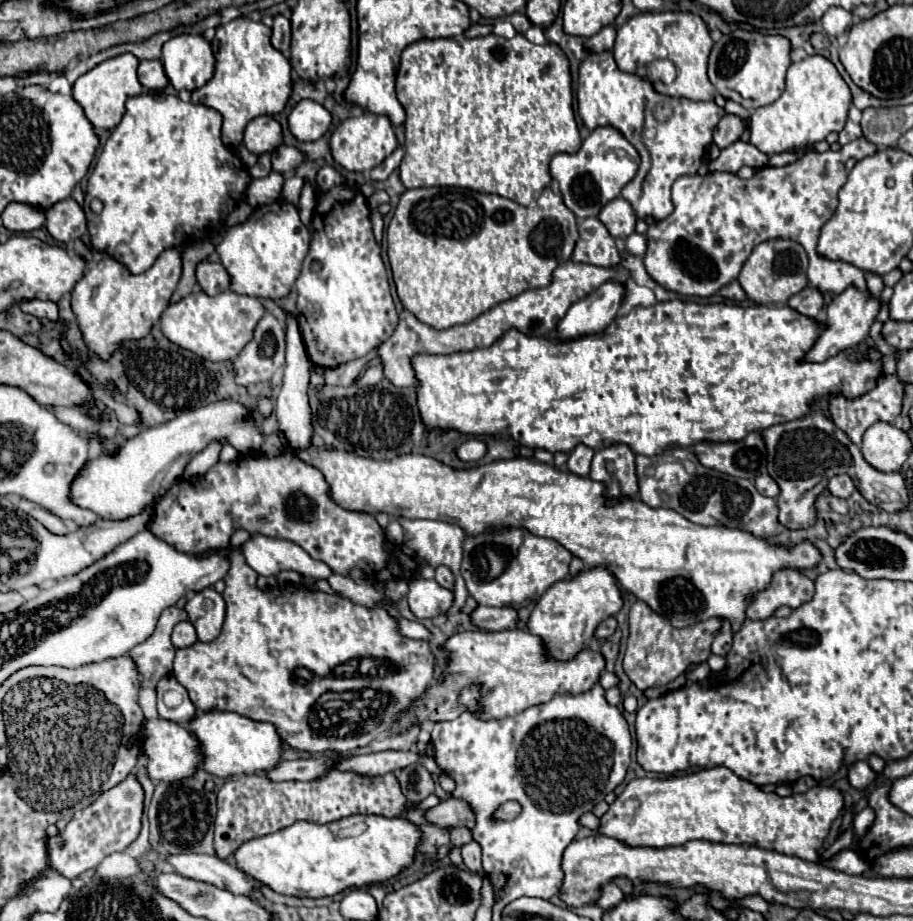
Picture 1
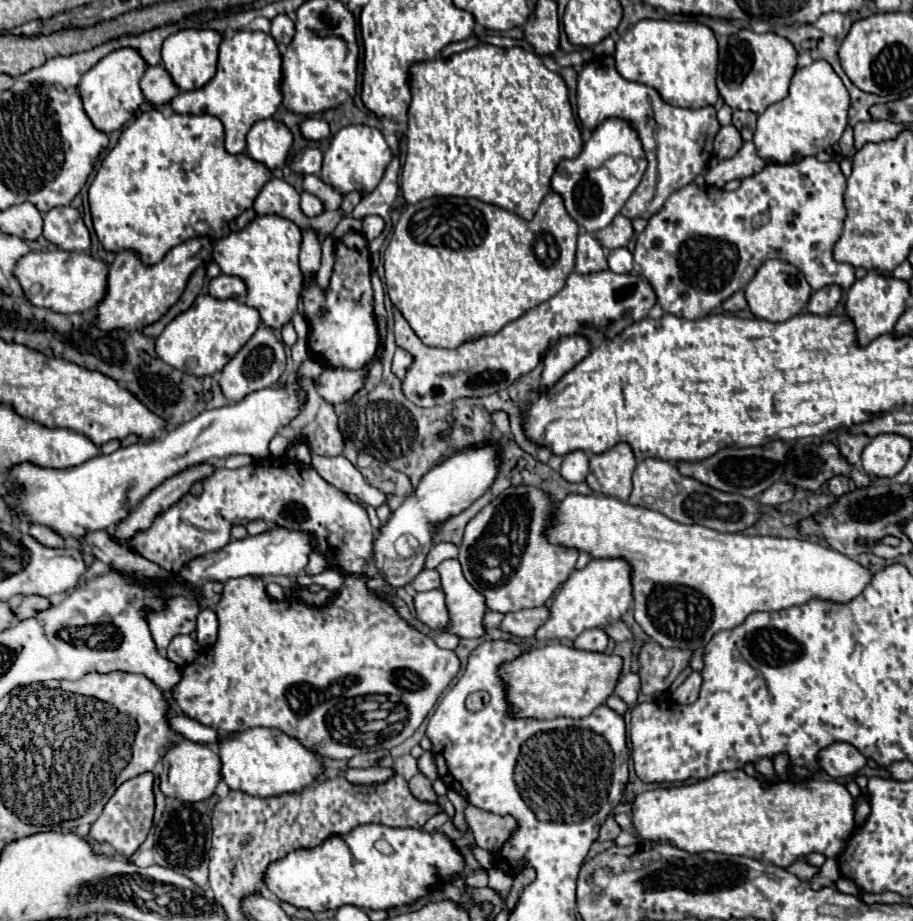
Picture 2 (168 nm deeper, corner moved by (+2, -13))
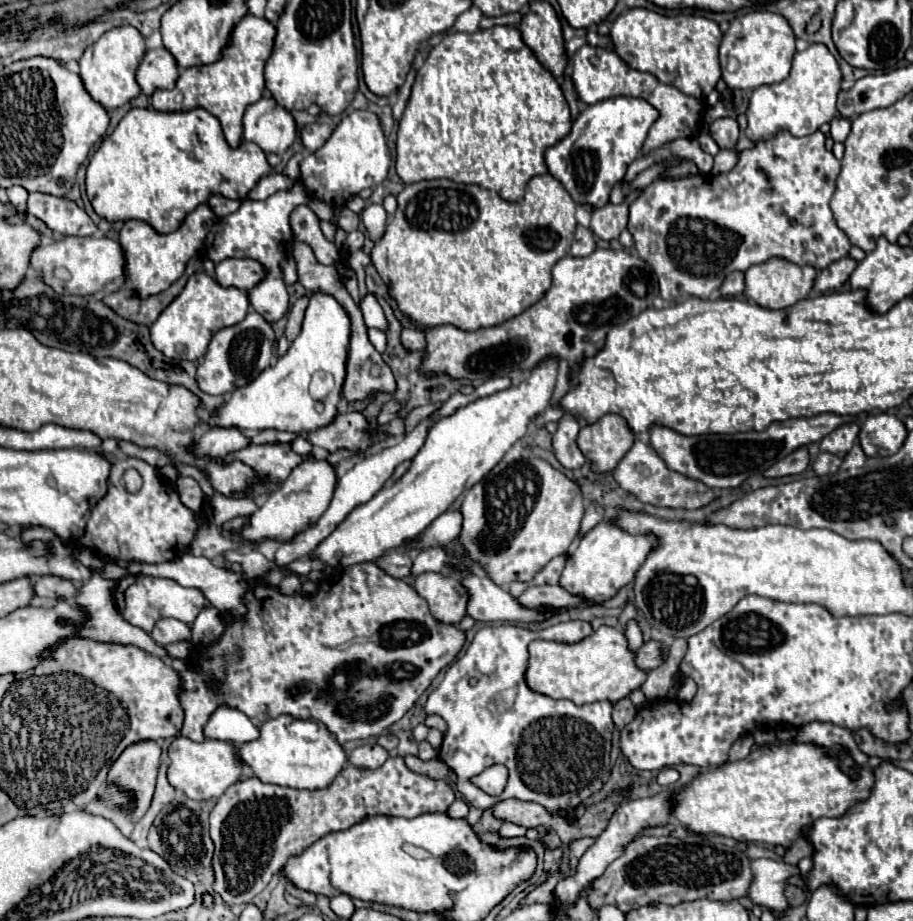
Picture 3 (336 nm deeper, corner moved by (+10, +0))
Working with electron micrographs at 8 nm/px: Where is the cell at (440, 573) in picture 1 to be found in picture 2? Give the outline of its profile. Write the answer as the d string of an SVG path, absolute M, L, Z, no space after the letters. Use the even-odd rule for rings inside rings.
M422 570L416 580L412 582L412 588L416 592L420 590L438 590L440 588L440 574L436 570Z

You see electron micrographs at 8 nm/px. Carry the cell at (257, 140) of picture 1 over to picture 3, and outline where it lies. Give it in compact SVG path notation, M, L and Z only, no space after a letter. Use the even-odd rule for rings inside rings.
M272 97L248 105L244 113L244 139L256 143L264 153L282 155L296 139L294 117Z

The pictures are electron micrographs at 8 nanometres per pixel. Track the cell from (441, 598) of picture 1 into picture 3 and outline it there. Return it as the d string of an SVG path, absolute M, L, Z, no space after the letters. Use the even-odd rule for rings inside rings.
M422 573L414 583L416 593L426 599L434 619L442 623L460 623L466 617L468 595L460 579L452 573Z

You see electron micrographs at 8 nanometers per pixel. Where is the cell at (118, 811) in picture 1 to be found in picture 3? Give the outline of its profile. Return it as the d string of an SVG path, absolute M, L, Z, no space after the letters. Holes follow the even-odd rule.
M142 741L126 747L110 767L108 781L114 781L122 789L132 789L136 793L136 807L130 811L134 819L140 819L150 807L158 765L160 745L156 741Z

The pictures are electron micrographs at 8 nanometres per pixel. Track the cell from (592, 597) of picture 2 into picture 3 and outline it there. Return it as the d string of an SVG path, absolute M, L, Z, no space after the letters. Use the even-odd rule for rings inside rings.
M612 519L598 523L592 527L580 541L578 549L566 563L560 585L570 593L580 593L584 599L602 601L618 593L620 587L634 581L634 575L638 567L646 561L648 553L658 545L658 537L644 533L644 535L630 535L628 531L622 531Z

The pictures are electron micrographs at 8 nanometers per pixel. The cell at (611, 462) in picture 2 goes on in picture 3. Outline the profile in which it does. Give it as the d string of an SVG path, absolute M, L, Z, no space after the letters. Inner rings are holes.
M604 415L598 423L582 425L576 439L584 457L592 461L594 471L612 471L634 441L636 435L620 415Z

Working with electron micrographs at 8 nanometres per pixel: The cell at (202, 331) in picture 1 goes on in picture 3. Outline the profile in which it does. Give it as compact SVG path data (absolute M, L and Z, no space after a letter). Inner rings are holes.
M194 273L182 293L154 321L154 325L150 327L150 337L154 347L166 357L176 361L194 361L206 353L208 341L218 329L240 323L246 317L248 309L250 303L244 291L236 287L218 285L218 281L208 273Z

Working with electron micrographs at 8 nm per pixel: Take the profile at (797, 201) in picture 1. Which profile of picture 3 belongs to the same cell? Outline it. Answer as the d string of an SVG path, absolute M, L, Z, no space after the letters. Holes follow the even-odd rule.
M780 131L770 139L754 143L752 149L740 151L736 167L728 173L700 173L682 179L652 181L642 189L638 199L630 203L628 231L634 237L638 255L656 271L660 295L666 301L680 297L680 291L708 299L732 271L746 271L772 257L786 259L800 267L810 263L816 269L826 269L830 263L844 259L850 251L850 241L836 225L830 211L838 173L840 161L824 147L822 131L814 131L814 135L806 137L794 137L790 131ZM806 251L814 255L814 261L802 259Z

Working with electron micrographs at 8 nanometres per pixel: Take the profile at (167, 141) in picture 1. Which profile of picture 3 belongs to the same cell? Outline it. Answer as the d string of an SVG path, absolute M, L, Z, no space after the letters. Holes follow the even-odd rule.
M132 109L124 115L112 135L108 135L90 159L86 171L86 191L94 211L112 221L140 219L150 223L158 233L176 231L184 217L200 203L206 203L212 193L220 193L228 199L246 199L256 183L266 177L272 167L266 161L264 151L256 143L246 143L232 149L220 129L214 115L204 109L192 109L186 113L160 113L156 109Z

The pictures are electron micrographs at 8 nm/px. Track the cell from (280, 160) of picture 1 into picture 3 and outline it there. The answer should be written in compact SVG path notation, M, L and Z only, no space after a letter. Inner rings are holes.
M310 123L306 127L302 127L300 137L306 149L310 149L312 153L318 151L318 147L322 147L322 143L326 143L326 139L330 137L332 127L326 123Z

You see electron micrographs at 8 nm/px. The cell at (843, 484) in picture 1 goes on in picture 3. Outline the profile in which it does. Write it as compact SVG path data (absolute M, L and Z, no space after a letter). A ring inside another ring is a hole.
M820 453L820 455L816 457L816 461L812 463L812 469L814 469L814 473L816 473L816 475L830 475L830 473L838 471L840 463L842 463L842 461L840 461L836 455Z

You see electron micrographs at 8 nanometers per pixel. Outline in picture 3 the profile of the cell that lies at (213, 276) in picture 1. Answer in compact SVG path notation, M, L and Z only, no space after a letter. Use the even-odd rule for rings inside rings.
M226 259L216 265L214 277L222 287L234 285L236 289L250 291L266 277L266 271L262 263L254 259Z

